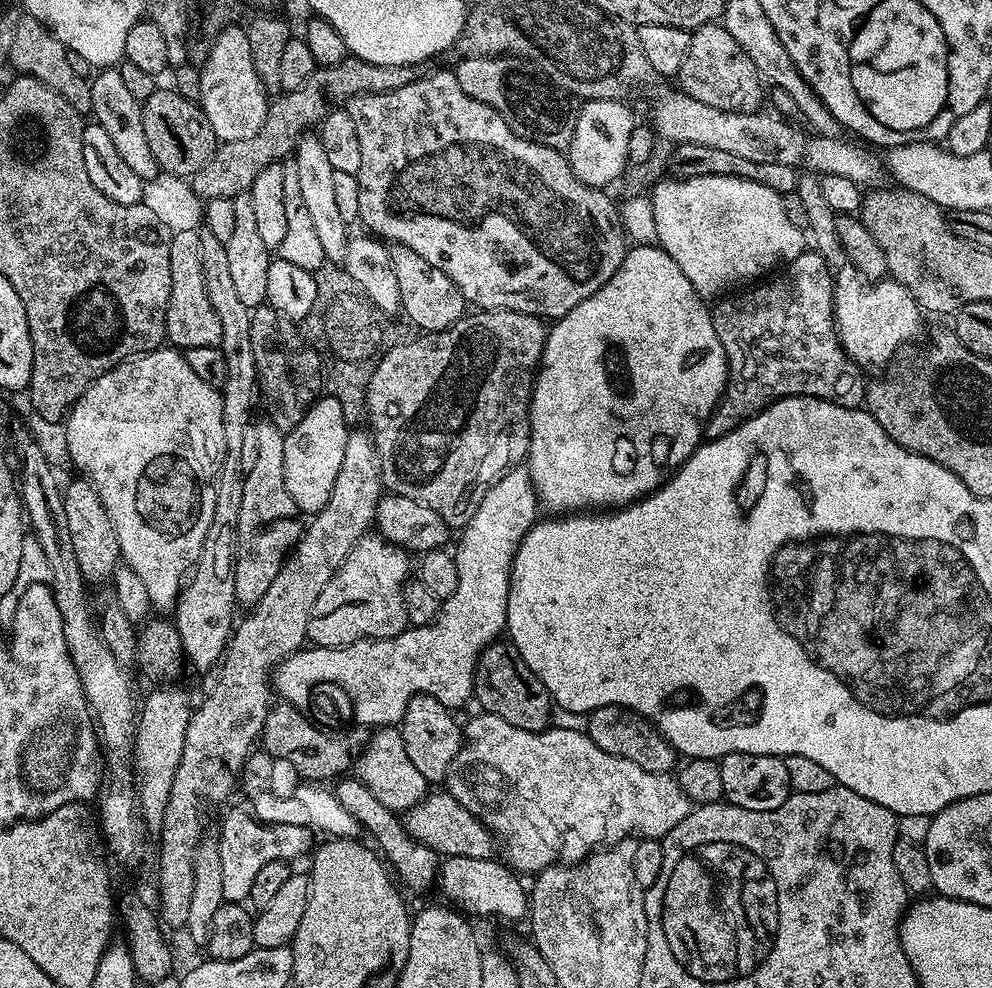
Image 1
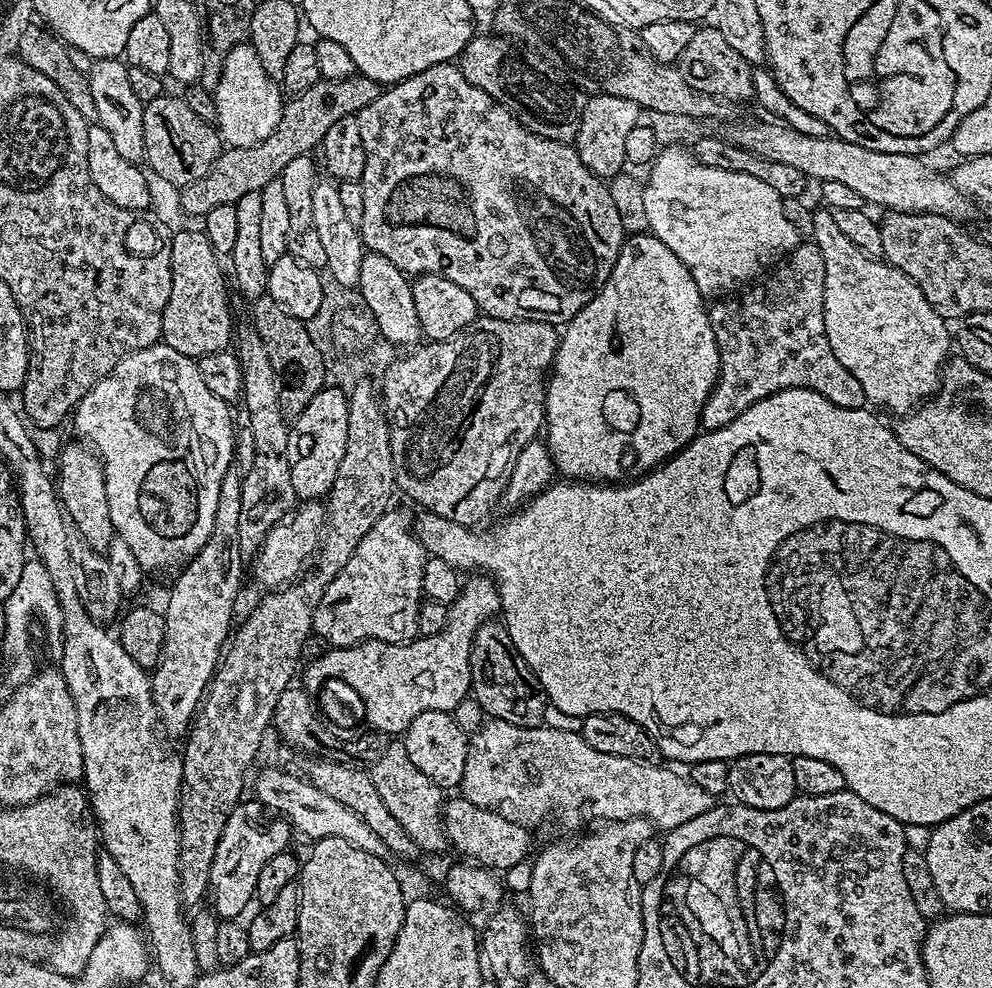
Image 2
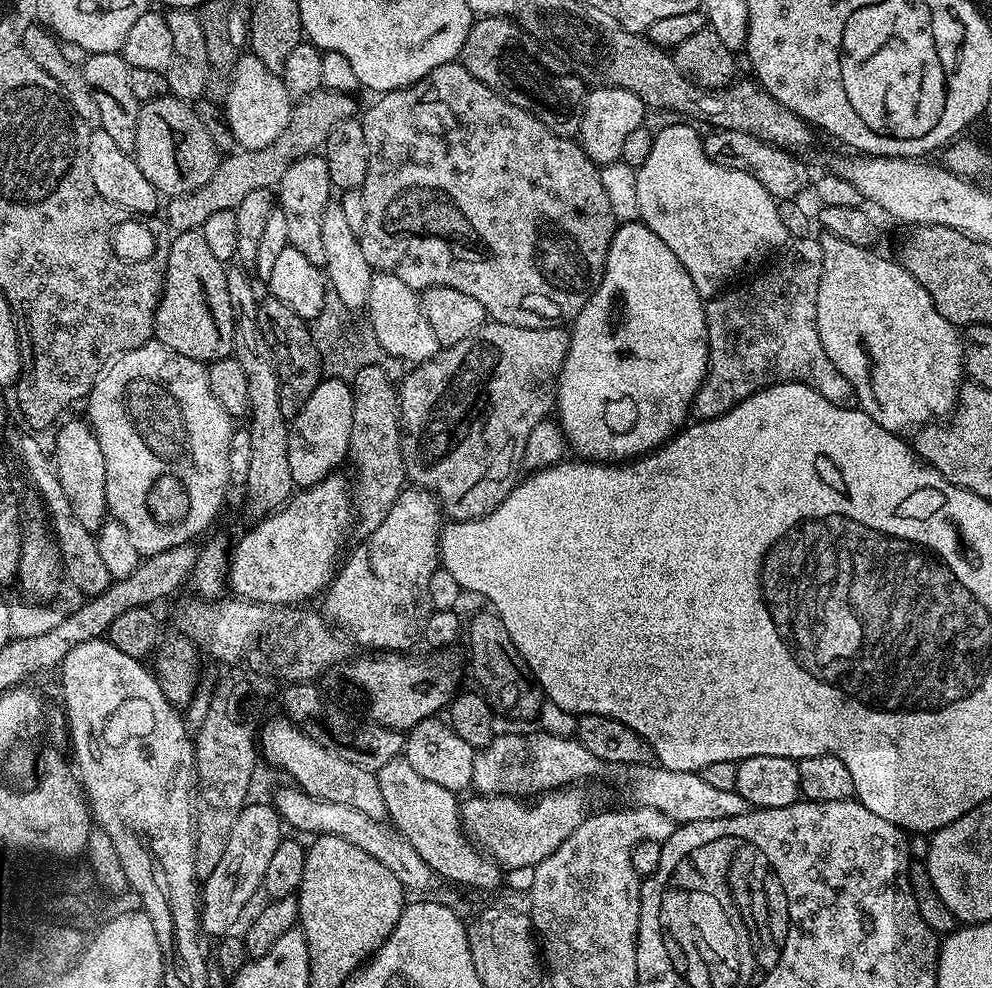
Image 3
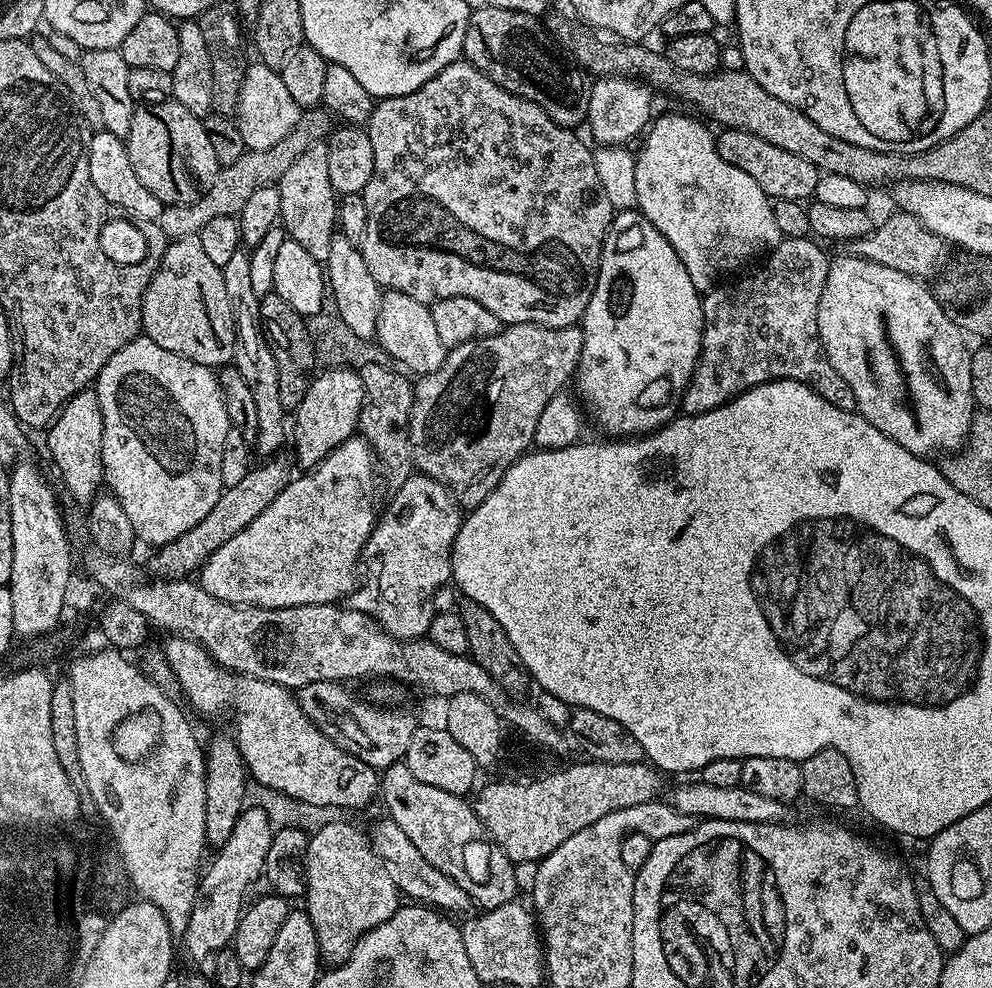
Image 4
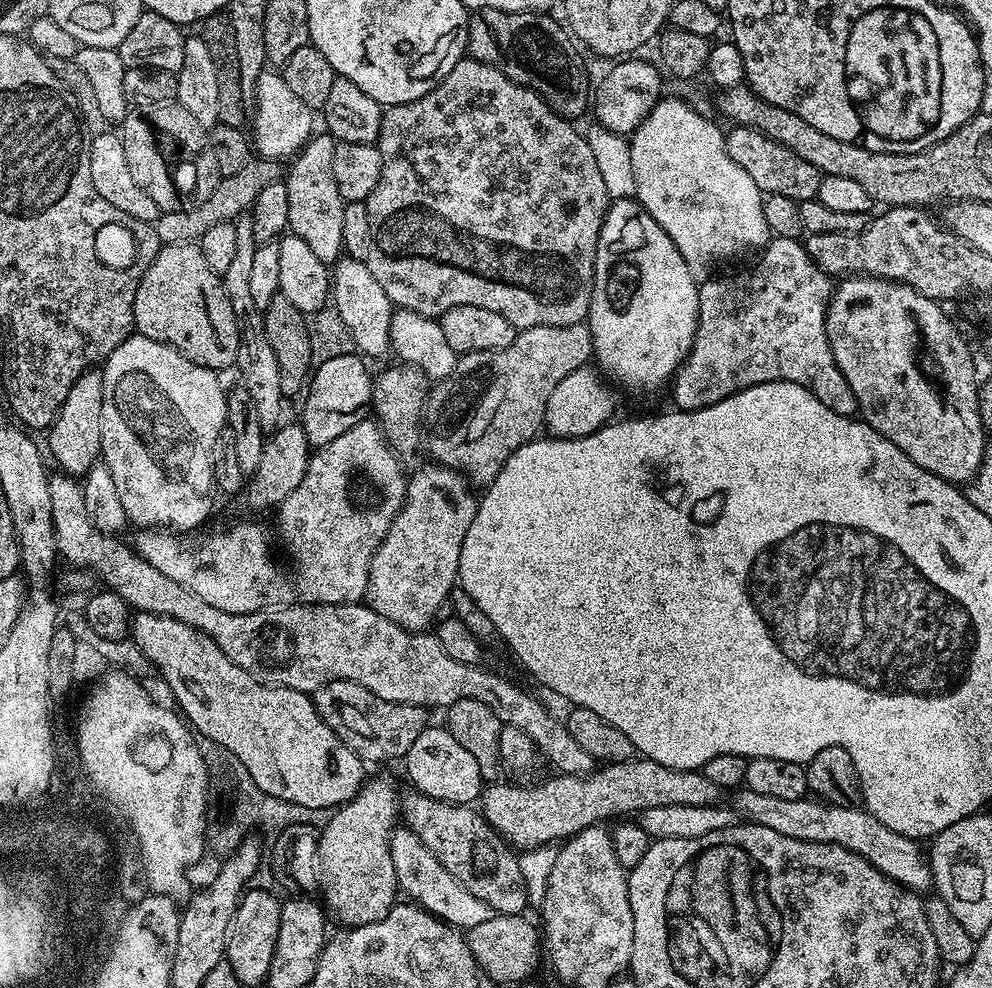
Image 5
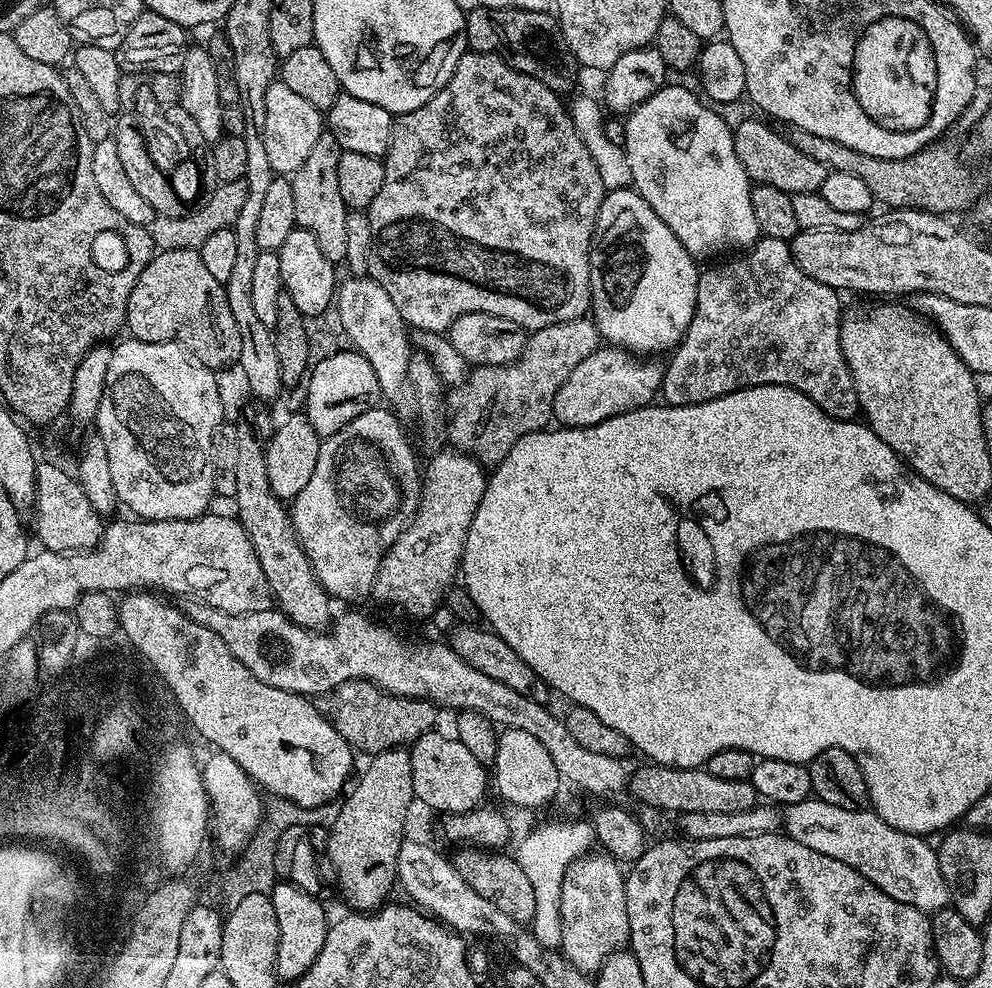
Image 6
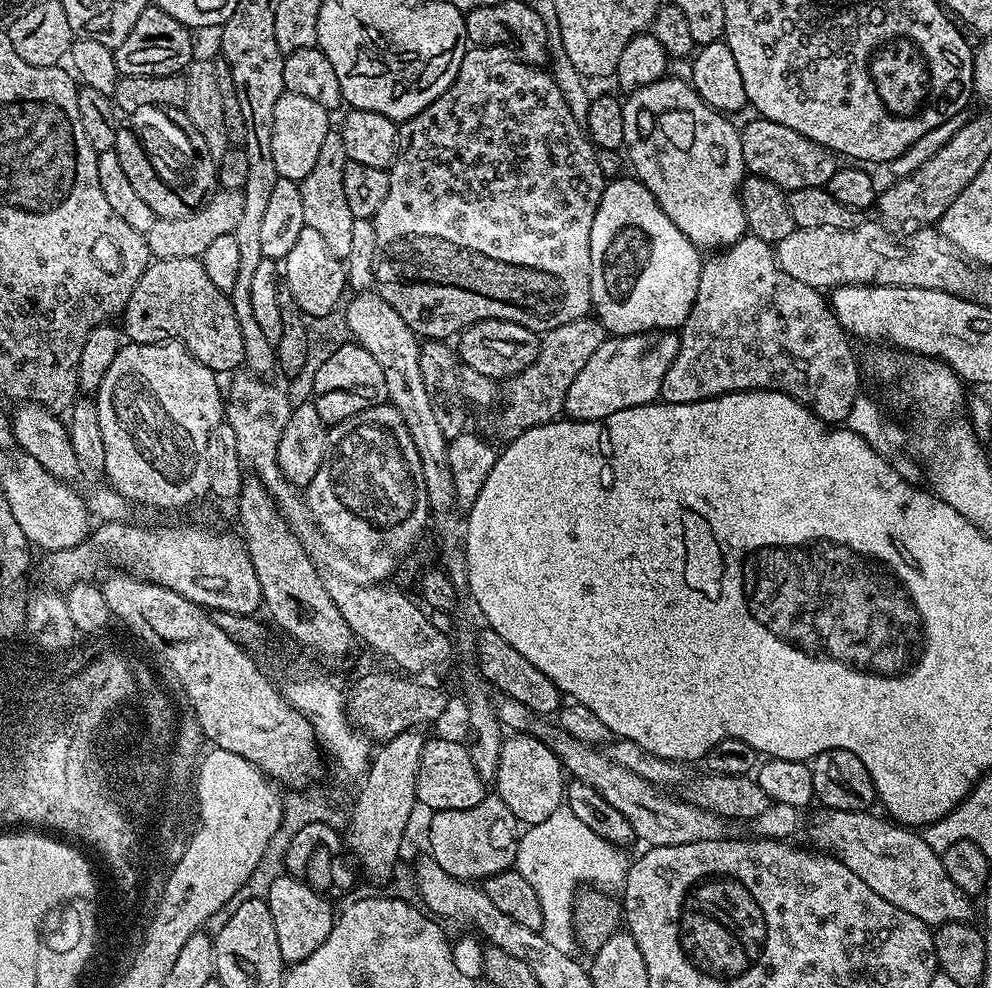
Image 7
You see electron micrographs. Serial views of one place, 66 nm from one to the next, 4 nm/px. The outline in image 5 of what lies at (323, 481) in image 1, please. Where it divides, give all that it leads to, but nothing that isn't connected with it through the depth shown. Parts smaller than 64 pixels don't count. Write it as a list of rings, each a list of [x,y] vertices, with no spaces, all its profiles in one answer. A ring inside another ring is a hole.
[[[353,354],[322,360],[315,365],[306,385],[306,395],[303,397],[304,413],[298,416],[313,449],[334,442],[338,434],[346,434],[350,426],[362,422],[369,415],[374,376],[371,371],[368,373],[368,368],[363,362],[365,363],[359,355]]]

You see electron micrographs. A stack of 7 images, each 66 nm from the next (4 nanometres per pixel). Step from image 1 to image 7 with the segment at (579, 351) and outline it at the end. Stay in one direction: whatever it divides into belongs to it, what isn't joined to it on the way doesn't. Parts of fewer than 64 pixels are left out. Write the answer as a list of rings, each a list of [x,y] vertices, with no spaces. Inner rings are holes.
[[[612,178],[605,183],[594,226],[590,230],[590,286],[595,319],[604,325],[605,333],[632,336],[636,332],[679,330],[686,322],[698,294],[698,278],[702,263],[701,249],[695,248],[666,218],[654,194],[646,190],[641,180]]]

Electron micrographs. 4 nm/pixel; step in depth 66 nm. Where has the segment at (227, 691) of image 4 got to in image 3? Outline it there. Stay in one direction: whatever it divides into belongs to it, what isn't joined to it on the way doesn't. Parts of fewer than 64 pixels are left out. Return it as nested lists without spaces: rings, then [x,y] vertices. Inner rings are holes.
[[[268,720],[258,732],[258,752],[268,764],[281,768],[289,776],[295,787],[306,795],[314,796],[326,802],[338,802],[344,806],[366,814],[377,821],[387,821],[386,801],[382,798],[382,790],[378,790],[378,778],[374,772],[362,766],[354,766],[354,762],[346,762],[346,758],[338,758],[334,750],[314,742],[304,731],[291,720]]]

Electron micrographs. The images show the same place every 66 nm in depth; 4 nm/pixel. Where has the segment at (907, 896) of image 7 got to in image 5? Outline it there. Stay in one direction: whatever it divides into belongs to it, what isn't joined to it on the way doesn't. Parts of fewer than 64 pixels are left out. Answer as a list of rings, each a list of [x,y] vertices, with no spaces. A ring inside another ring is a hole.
[[[746,786],[741,787],[735,796],[734,808],[745,821],[761,824],[770,830],[778,830],[778,834],[786,834],[786,838],[842,846],[866,858],[866,862],[870,862],[879,872],[886,874],[886,878],[910,892],[924,894],[933,887],[932,865],[925,849],[923,852],[920,849],[923,847],[917,841],[902,834],[894,834],[890,826],[882,826],[882,822],[878,822],[878,818],[871,816],[863,807],[834,806],[824,803],[819,798],[770,798],[767,794],[754,794],[754,790]]]

